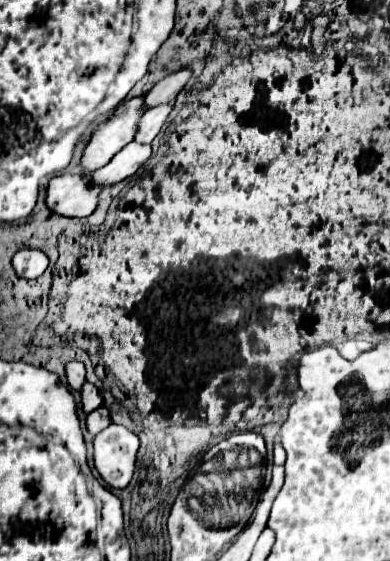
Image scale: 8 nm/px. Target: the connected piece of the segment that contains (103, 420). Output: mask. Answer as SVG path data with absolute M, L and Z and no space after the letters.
M101 406L101 408L97 408L95 412L91 412L91 414L87 414L87 430L93 434L93 436L97 436L103 428L107 428L111 424L111 414L109 414L109 408L105 408L105 406Z

